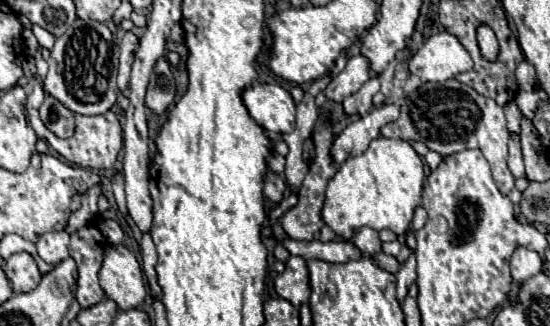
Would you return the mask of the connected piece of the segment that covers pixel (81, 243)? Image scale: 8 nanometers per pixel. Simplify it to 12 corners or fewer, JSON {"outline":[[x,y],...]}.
{"outline":[[91,224],[77,230],[69,254],[77,262],[75,298],[99,304],[105,238]]}

